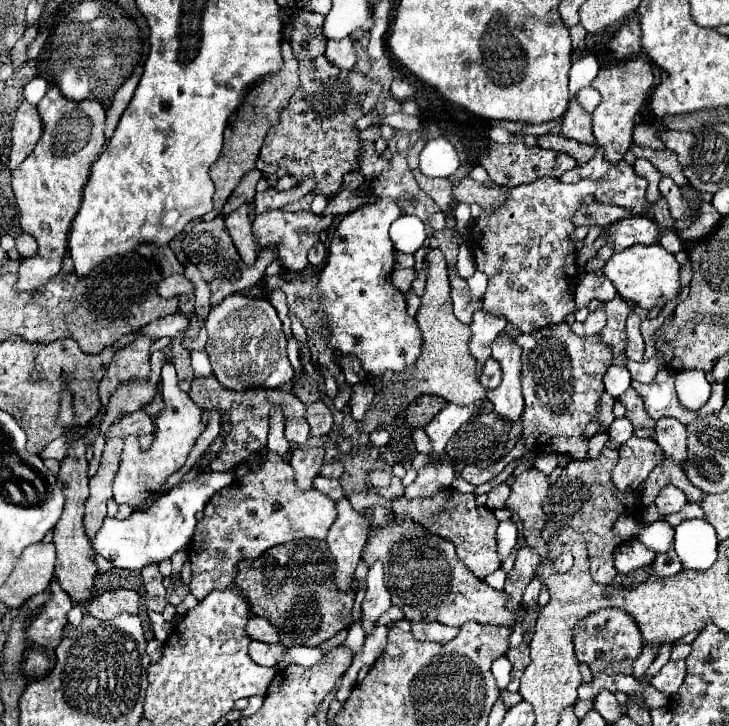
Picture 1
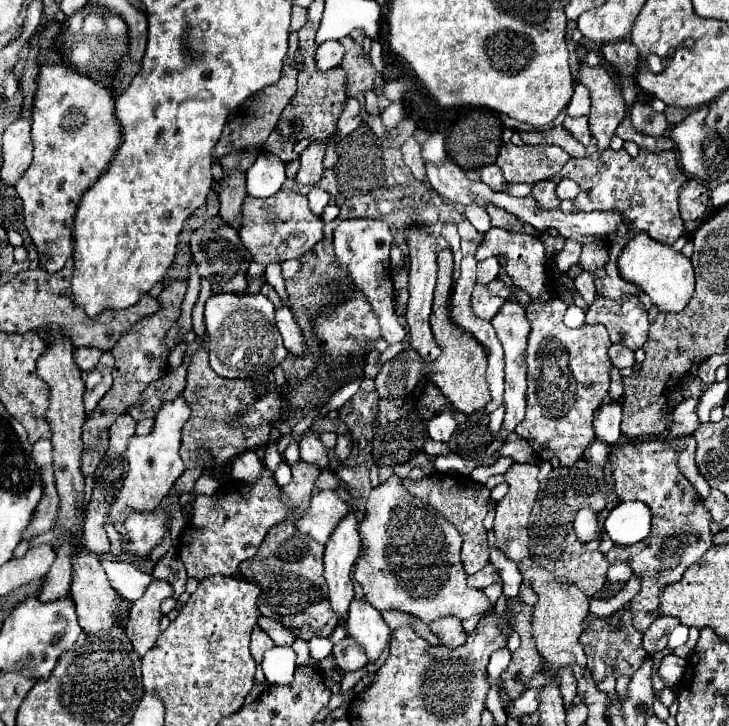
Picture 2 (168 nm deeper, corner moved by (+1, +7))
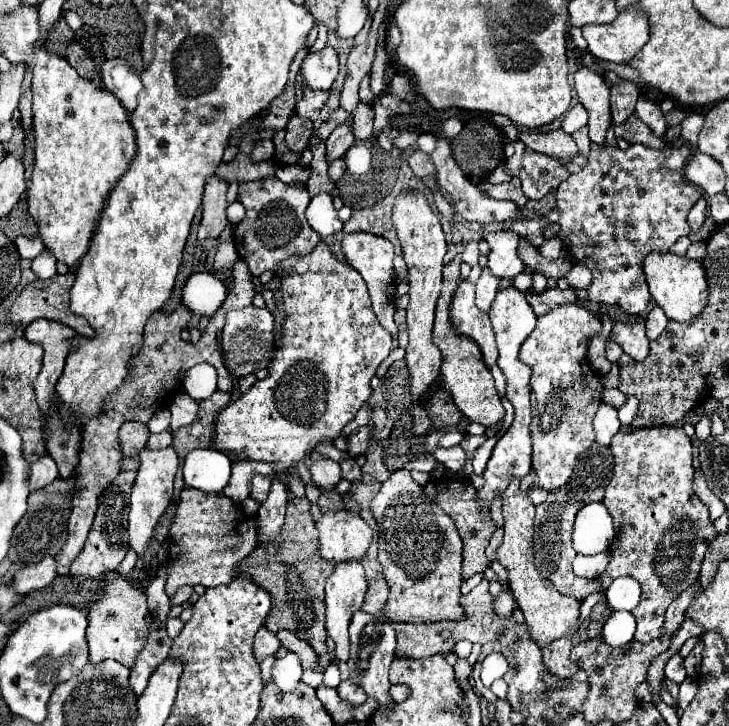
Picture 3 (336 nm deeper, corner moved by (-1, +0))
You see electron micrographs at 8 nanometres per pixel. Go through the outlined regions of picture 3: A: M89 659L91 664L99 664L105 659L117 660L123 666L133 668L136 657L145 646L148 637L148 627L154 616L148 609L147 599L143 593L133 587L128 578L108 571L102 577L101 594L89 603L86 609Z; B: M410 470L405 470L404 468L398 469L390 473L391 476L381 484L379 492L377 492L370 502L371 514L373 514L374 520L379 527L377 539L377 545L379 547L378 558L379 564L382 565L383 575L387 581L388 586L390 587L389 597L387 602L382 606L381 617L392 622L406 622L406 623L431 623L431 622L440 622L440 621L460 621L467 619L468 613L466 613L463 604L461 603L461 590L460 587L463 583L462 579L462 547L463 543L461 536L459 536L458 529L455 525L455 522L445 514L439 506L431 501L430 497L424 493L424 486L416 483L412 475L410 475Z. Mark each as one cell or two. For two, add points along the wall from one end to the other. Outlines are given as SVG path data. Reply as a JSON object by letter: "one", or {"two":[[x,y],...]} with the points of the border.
{"A":"one","B":"one"}

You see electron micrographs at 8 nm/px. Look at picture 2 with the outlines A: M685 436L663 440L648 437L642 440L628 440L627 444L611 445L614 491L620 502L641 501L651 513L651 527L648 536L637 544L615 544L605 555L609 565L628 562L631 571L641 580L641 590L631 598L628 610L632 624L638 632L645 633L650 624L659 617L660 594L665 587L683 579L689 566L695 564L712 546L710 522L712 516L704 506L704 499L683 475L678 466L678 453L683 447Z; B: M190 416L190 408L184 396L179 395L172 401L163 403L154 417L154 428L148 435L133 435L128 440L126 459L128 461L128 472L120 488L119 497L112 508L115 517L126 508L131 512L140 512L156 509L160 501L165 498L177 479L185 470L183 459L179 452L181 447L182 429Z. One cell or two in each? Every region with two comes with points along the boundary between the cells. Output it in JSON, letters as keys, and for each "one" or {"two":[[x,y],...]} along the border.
{"A":"one","B":"one"}

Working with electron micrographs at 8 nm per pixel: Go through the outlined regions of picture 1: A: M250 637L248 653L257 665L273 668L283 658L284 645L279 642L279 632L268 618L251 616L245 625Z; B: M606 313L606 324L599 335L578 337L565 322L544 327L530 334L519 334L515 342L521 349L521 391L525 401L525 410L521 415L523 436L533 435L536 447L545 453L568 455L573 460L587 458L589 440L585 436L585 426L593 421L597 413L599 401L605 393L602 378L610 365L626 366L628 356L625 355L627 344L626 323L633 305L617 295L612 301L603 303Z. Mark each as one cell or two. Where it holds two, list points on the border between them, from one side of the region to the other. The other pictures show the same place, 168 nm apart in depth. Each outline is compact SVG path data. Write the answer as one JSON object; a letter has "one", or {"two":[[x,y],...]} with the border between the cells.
{"A":{"two":[[251,640],[265,642],[279,642]]},"B":{"two":[[599,335],[610,348],[610,364]]}}

